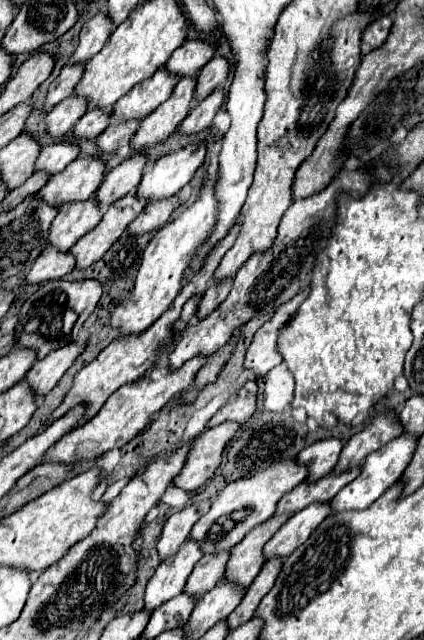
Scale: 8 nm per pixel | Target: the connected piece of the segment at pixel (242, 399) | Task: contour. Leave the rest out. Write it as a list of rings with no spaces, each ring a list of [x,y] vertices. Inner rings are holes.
[[[246,382],[246,386],[238,392],[236,400],[228,402],[224,408],[220,408],[208,422],[208,428],[222,424],[224,420],[234,420],[244,424],[254,412],[256,412],[256,394],[258,394],[258,386],[256,382]]]

